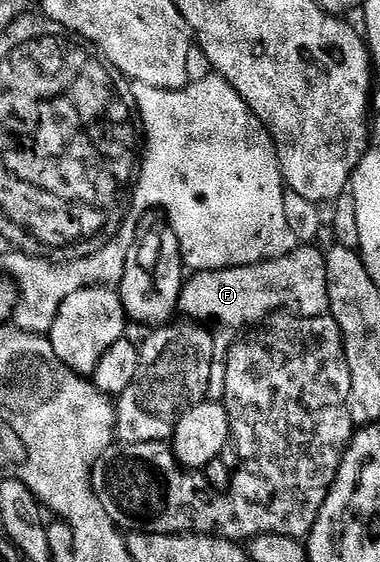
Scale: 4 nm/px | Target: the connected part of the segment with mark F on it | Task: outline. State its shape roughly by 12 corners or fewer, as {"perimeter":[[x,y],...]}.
{"perimeter":[[315,245],[247,267],[192,274],[178,310],[243,328],[329,307]]}

